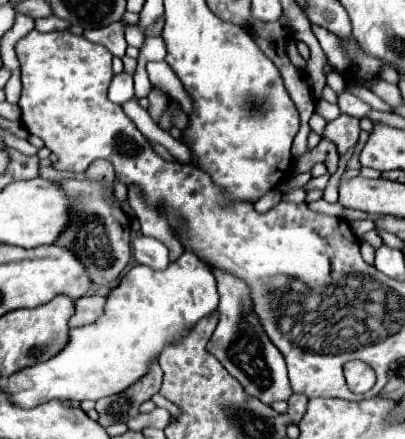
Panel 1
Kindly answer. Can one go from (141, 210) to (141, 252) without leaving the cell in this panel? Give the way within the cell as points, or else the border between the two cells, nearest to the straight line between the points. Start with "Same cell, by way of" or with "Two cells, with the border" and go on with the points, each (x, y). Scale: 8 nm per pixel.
Two cells, with the border (142, 236), (153, 237), (154, 239), (163, 242), (163, 244), (169, 249), (169, 260), (171, 262)

